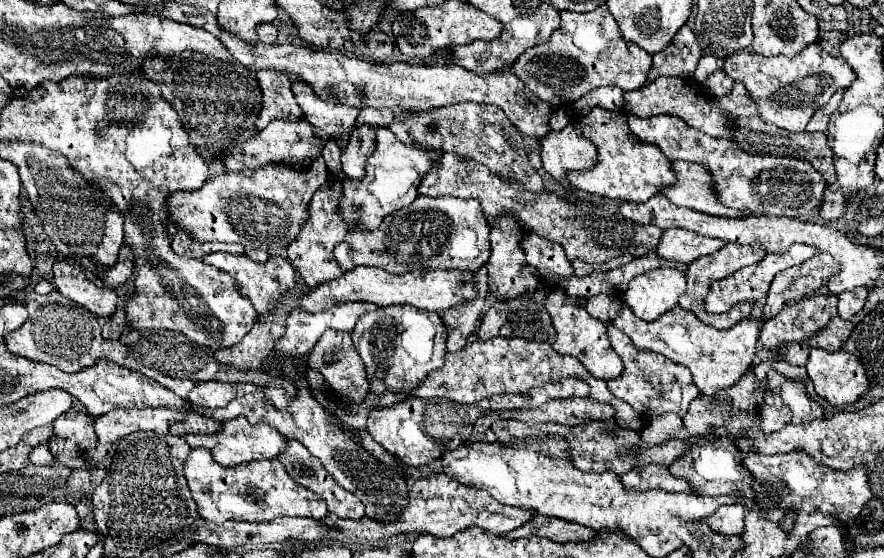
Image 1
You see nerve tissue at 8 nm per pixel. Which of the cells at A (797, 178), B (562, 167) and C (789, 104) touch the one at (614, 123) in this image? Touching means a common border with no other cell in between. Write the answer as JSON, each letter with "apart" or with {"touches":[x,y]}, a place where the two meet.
{"A":{"touches":[646,140]},"B":{"touches":[596,150]},"C":"apart"}

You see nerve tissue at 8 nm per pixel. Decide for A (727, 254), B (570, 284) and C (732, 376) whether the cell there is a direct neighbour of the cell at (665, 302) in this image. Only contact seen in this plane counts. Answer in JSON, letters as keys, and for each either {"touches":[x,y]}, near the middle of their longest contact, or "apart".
{"A":{"touches":[684,291]},"B":{"touches":[652,270]},"C":{"touches":[642,317]}}

